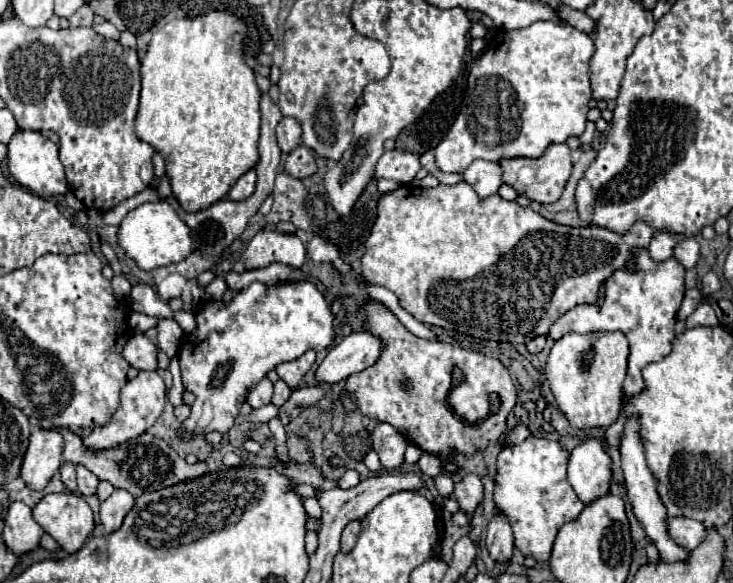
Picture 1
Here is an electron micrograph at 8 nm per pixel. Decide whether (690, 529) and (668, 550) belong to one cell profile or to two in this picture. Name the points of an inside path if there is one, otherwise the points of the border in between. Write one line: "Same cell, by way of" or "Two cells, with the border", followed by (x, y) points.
Two cells, with the border (668, 517), (666, 523), (671, 540), (674, 540), (675, 544), (689, 551)

